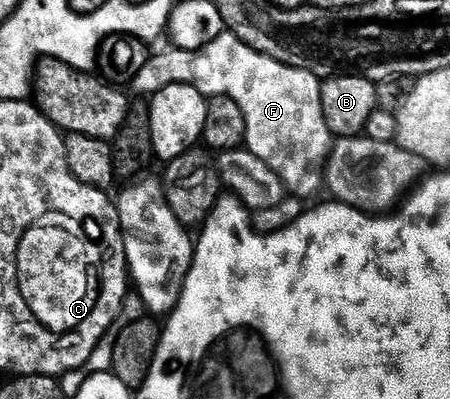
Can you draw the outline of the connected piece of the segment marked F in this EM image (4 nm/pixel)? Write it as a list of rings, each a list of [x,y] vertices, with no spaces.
[[[223,32],[202,50],[166,48],[163,54],[155,53],[132,79],[135,90],[133,93],[135,95],[138,93],[138,96],[153,96],[165,86],[172,84],[194,86],[202,95],[211,99],[230,98],[236,103],[242,113],[242,123],[246,129],[245,149],[250,150],[252,156],[262,160],[268,168],[272,168],[272,172],[278,174],[283,186],[291,195],[308,200],[318,189],[320,191],[323,189],[323,170],[332,149],[332,135],[322,111],[322,85],[320,79],[312,72],[272,60],[256,52],[251,46],[245,46],[236,35]]]

